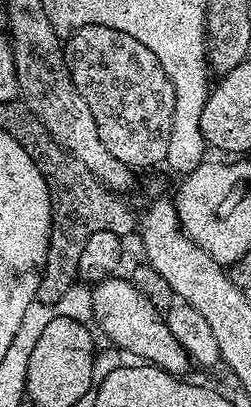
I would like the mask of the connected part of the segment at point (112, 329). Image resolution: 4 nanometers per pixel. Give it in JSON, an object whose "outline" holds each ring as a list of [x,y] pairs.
{"outline":[[[111,276],[93,287],[93,321],[98,322],[99,328],[109,334],[109,345],[117,346],[127,355],[135,354],[138,357],[135,359],[158,366],[170,374],[185,375],[186,362],[188,363],[186,349],[178,343],[176,336],[172,336],[165,317],[155,309],[146,294],[137,285],[134,287],[129,280],[131,279],[126,276]]]}

